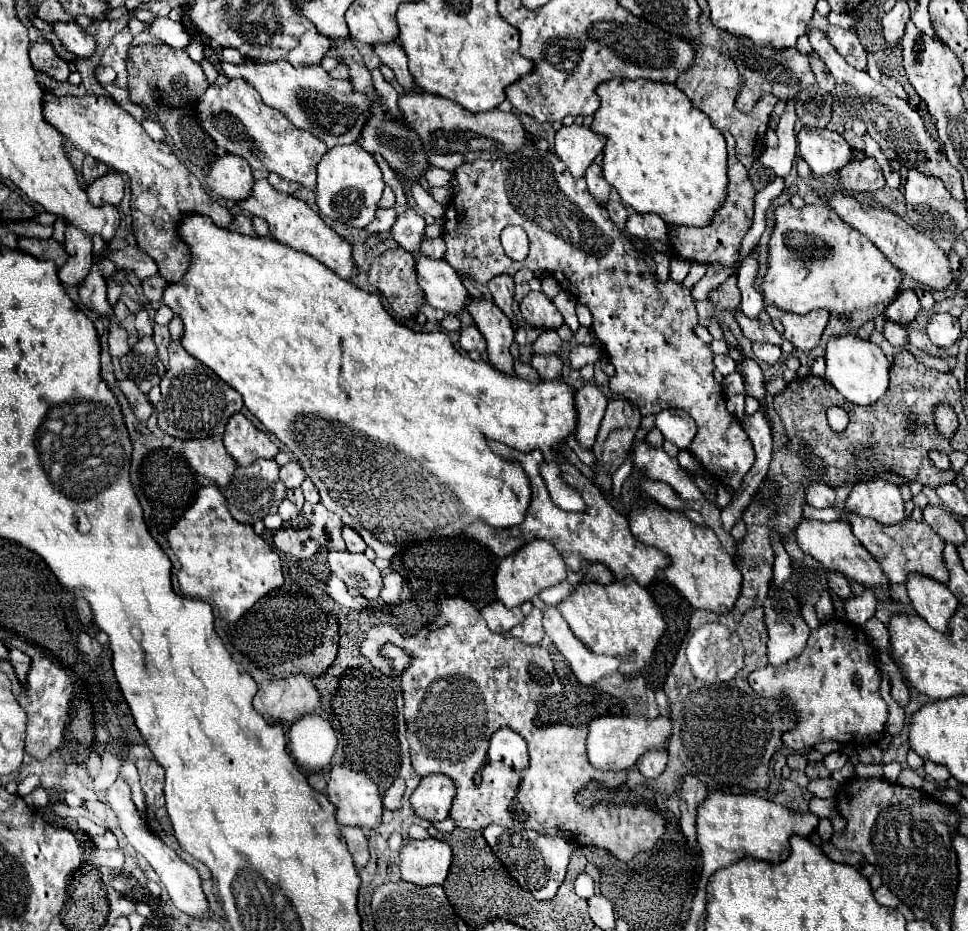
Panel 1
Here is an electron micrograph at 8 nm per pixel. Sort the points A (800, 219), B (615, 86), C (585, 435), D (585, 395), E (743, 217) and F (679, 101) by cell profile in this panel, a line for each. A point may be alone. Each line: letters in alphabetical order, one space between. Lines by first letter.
A
B F
C D
E

